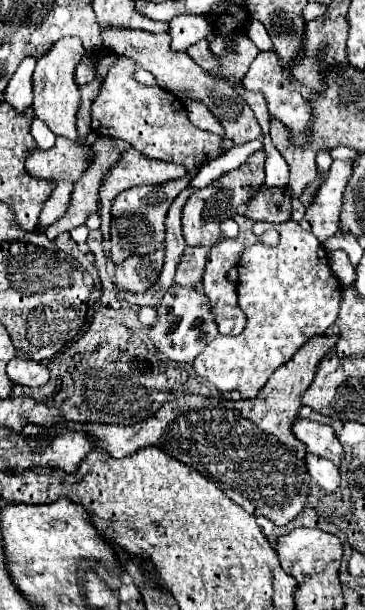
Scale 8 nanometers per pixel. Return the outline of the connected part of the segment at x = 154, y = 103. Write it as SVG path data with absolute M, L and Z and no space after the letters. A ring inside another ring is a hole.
M118 56L112 64L98 98L92 102L92 132L98 136L120 138L146 158L184 164L188 170L202 166L220 152L222 138L204 132L190 124L182 102L156 86L144 86L134 80L136 64L130 58Z

